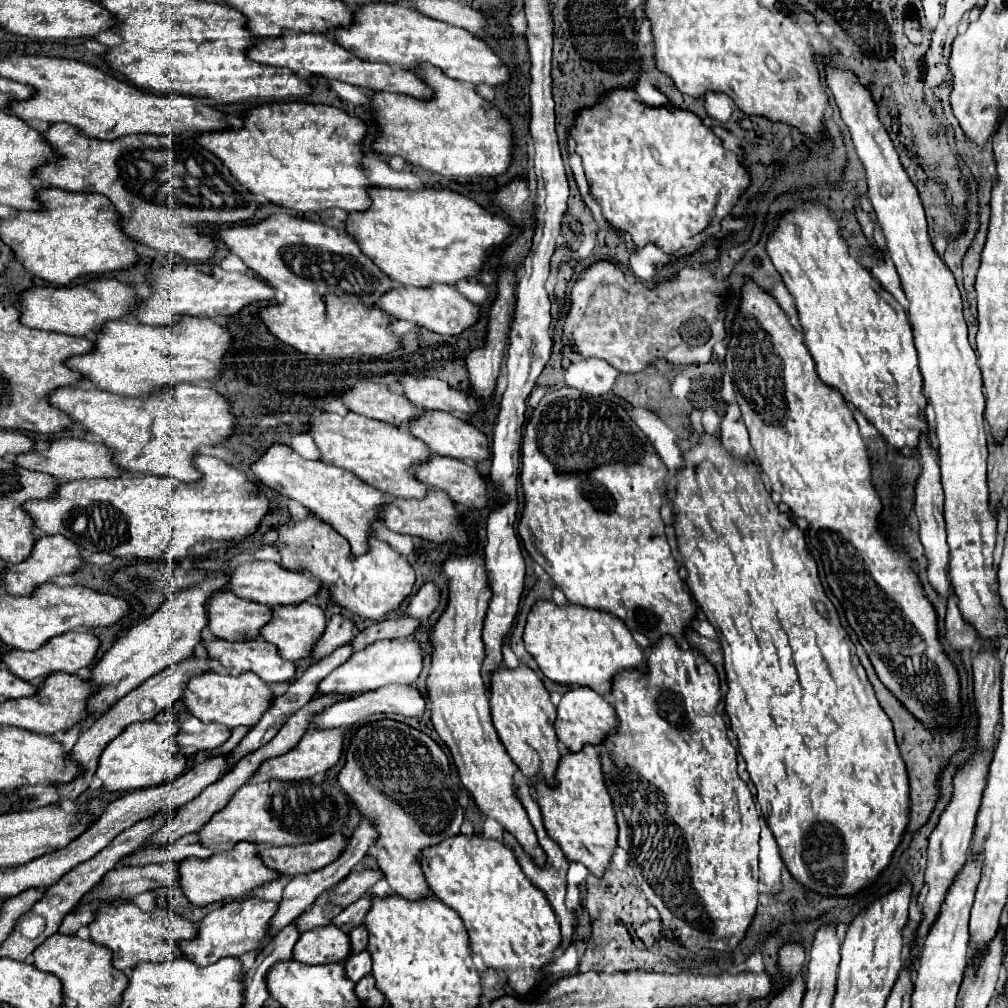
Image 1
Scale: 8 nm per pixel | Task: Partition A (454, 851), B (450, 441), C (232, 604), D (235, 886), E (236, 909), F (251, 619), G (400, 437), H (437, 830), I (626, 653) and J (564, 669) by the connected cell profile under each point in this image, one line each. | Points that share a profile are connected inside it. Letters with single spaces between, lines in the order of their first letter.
A
B
C F
D
E
G
H
I J

